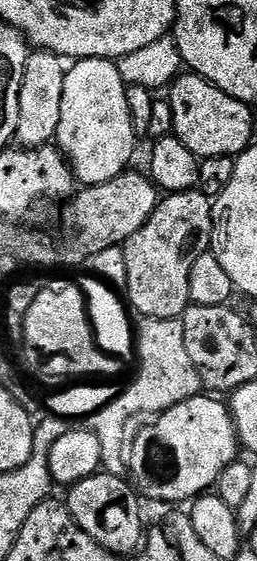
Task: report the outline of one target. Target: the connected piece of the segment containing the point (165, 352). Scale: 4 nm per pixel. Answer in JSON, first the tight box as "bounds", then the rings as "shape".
{"bounds":[83,318,202,475],"shape":[[[143,318],[140,323],[141,326],[139,328],[138,325],[135,336],[137,367],[139,366],[139,372],[135,380],[128,387],[125,386],[119,397],[115,398],[106,408],[84,419],[83,422],[83,428],[94,432],[94,435],[101,441],[102,469],[111,475],[120,475],[121,468],[119,468],[119,462],[122,456],[124,459],[127,448],[125,432],[133,418],[137,417],[140,413],[158,416],[187,399],[195,398],[202,391],[200,374],[190,359],[189,352],[185,349],[184,324],[182,319]]]}

